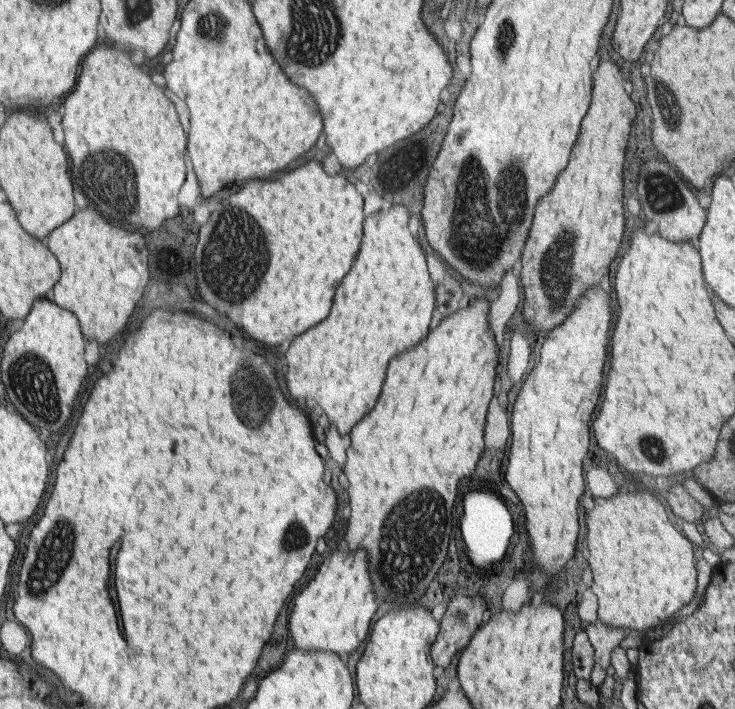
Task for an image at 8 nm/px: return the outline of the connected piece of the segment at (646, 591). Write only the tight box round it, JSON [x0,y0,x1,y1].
[587,487,698,632]

